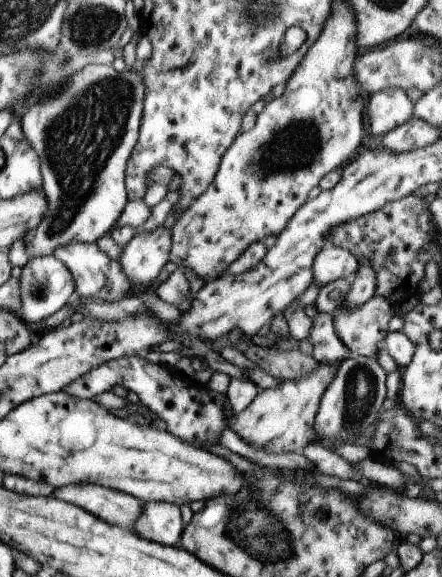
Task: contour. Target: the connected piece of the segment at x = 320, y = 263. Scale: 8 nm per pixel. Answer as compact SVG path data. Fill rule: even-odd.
M326 242L315 257L313 280L319 289L336 280L350 279L359 269L359 261L347 249Z

